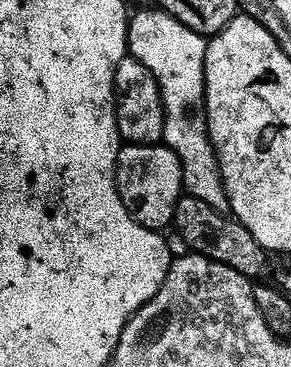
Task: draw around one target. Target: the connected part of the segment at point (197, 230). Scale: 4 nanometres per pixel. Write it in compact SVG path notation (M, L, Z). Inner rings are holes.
M183 195L176 203L173 229L187 244L188 250L193 253L201 253L204 257L212 257L214 261L223 261L229 267L233 267L241 275L248 279L259 279L267 269L268 250L263 249L249 235L249 231L234 217L227 215L222 217L216 206L205 203L205 199Z

